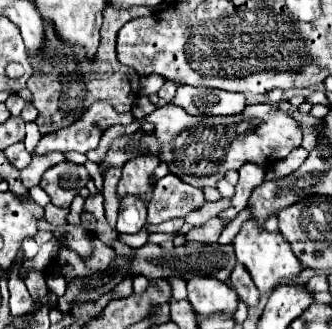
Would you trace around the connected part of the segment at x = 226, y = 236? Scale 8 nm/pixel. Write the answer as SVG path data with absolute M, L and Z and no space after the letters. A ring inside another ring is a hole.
M243 209L233 221L231 221L222 231L218 243L221 245L231 244L237 233L239 233L242 224L251 217L251 213L247 209Z

